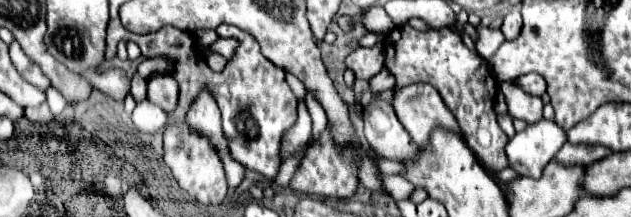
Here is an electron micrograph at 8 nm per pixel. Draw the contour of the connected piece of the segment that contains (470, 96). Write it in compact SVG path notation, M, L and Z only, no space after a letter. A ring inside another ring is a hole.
M404 24L386 34L384 56L386 56L384 66L396 76L398 88L412 84L412 82L428 82L440 92L444 104L454 114L466 144L476 154L476 158L484 170L496 172L496 170L506 168L504 146L508 142L508 136L498 126L498 120L494 114L494 96L498 92L498 82L496 82L496 78L492 78L490 64L484 62L484 58L480 58L472 50L468 50L458 32L454 32L454 30L420 32L420 30L412 28L410 24ZM482 128L486 128L486 132L490 136L488 144L478 142L476 134Z

